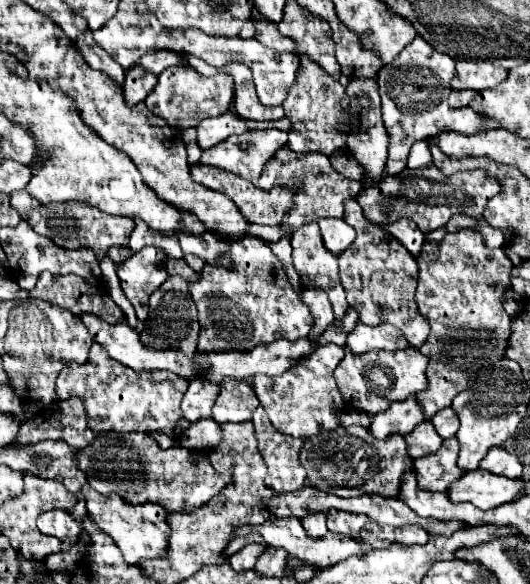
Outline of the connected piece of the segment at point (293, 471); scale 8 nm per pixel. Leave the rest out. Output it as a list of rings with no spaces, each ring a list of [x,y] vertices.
[[[257,406],[253,412],[253,424],[259,440],[259,450],[269,468],[265,484],[275,492],[299,490],[305,484],[305,470],[299,464],[299,450],[303,446],[303,440],[281,436],[261,406]]]

